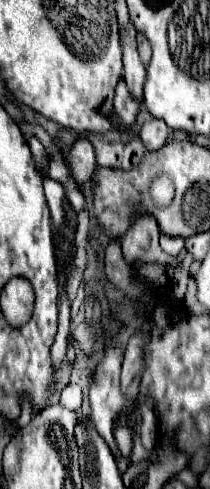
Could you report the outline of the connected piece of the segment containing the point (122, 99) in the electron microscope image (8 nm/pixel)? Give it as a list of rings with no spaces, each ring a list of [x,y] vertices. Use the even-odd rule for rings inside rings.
[[[121,80],[117,84],[117,94],[115,94],[115,112],[121,116],[123,126],[129,130],[135,120],[137,120],[137,112],[139,112],[139,104],[135,104],[127,92],[125,80]]]

